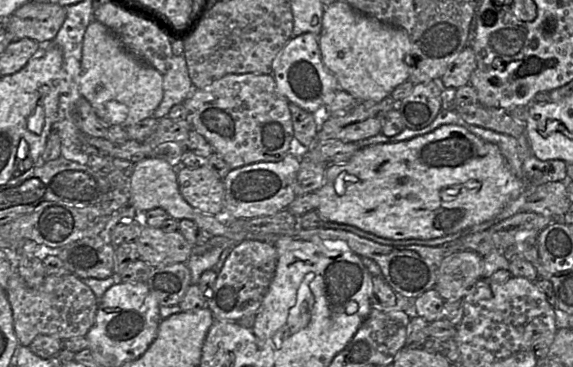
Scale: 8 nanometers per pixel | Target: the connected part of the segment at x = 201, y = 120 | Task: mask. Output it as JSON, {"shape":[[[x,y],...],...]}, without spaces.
{"shape":[[[227,74],[202,89],[194,89],[192,91],[191,95],[183,102],[188,111],[188,121],[184,122],[188,122],[191,129],[200,133],[213,147],[214,152],[219,154],[231,169],[257,162],[275,162],[280,161],[287,153],[289,153],[291,142],[294,137],[289,103],[290,102],[285,97],[278,93],[276,82],[272,74]]]}

